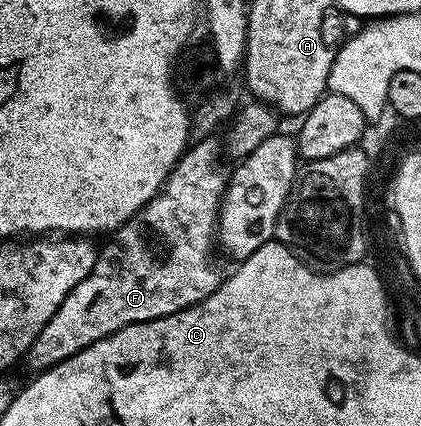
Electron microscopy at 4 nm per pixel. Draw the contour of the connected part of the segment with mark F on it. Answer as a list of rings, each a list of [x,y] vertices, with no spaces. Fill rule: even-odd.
[[[214,137],[195,142],[180,156],[158,195],[152,197],[148,205],[144,205],[123,227],[109,236],[110,244],[99,250],[96,265],[92,265],[88,277],[84,277],[84,281],[80,281],[80,285],[76,285],[76,289],[64,297],[60,309],[56,309],[48,325],[40,329],[34,344],[24,356],[24,363],[31,367],[31,372],[41,373],[60,361],[71,359],[88,345],[116,333],[121,327],[168,317],[203,303],[218,288],[224,275],[218,272],[214,247],[216,251],[218,210],[228,182],[228,167],[222,164],[222,159],[223,144]]]

